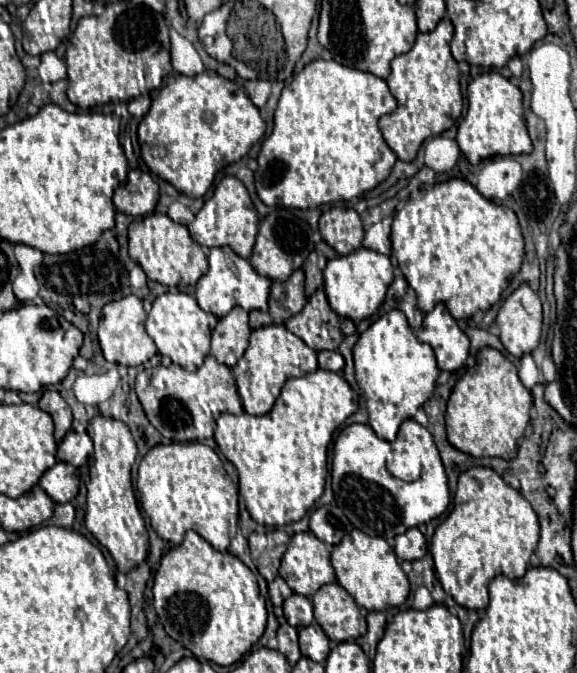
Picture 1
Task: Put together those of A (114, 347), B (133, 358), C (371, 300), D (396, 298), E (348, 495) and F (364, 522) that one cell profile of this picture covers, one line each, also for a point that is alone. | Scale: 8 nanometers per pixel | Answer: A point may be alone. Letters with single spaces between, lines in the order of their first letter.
A B
C
D
E F

